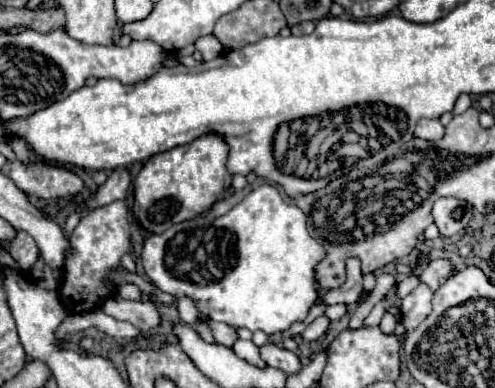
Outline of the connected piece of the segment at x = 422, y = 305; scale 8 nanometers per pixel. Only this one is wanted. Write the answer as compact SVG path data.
M419 283L405 299L401 305L401 321L405 325L405 331L413 331L429 313L431 313L431 297L433 293L429 291L427 285Z

